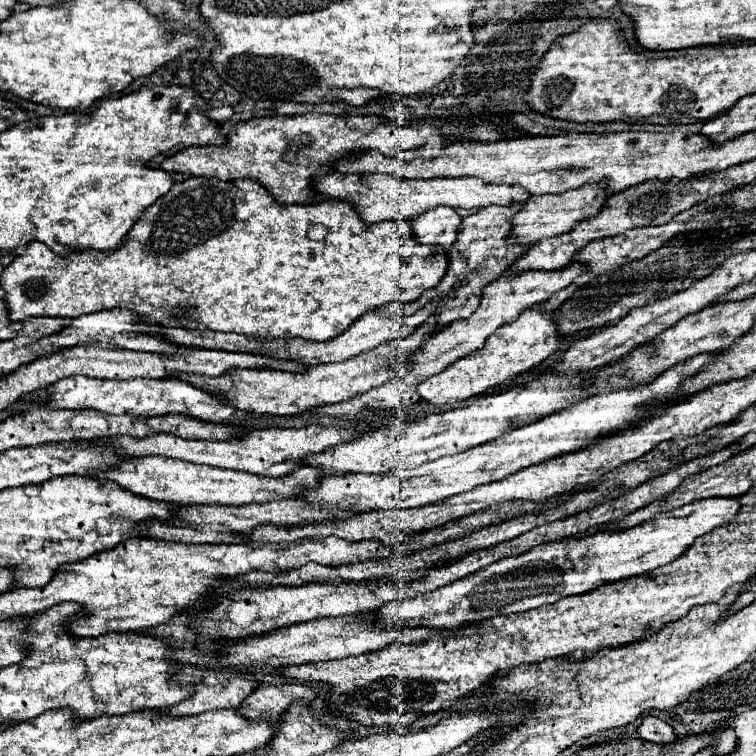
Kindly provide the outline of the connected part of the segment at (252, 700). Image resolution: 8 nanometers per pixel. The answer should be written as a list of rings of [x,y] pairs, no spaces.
[[[262,684],[258,692],[250,694],[242,706],[240,706],[240,714],[244,718],[260,718],[260,716],[270,716],[272,720],[282,716],[282,712],[288,710],[288,706],[296,700],[314,700],[318,696],[318,690],[304,686],[304,684]]]

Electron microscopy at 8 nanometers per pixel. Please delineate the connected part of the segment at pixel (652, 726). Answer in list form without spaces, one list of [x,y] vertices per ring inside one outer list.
[[[646,716],[638,728],[638,734],[642,740],[646,742],[652,742],[652,744],[660,744],[660,746],[666,746],[666,744],[672,744],[678,740],[676,732],[660,718],[654,718],[654,716]]]

